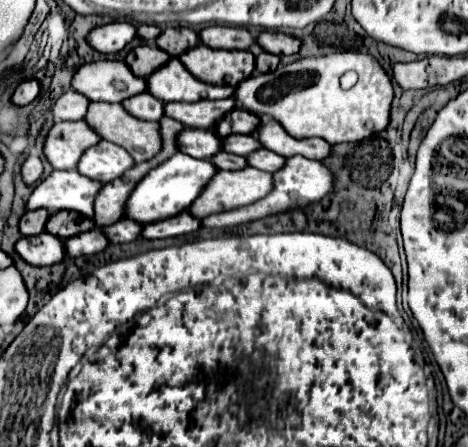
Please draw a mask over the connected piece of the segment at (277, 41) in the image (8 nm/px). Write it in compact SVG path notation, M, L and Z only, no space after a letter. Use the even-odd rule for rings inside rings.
M262 32L258 36L258 46L272 54L298 54L300 40L296 36L284 34L284 32Z

